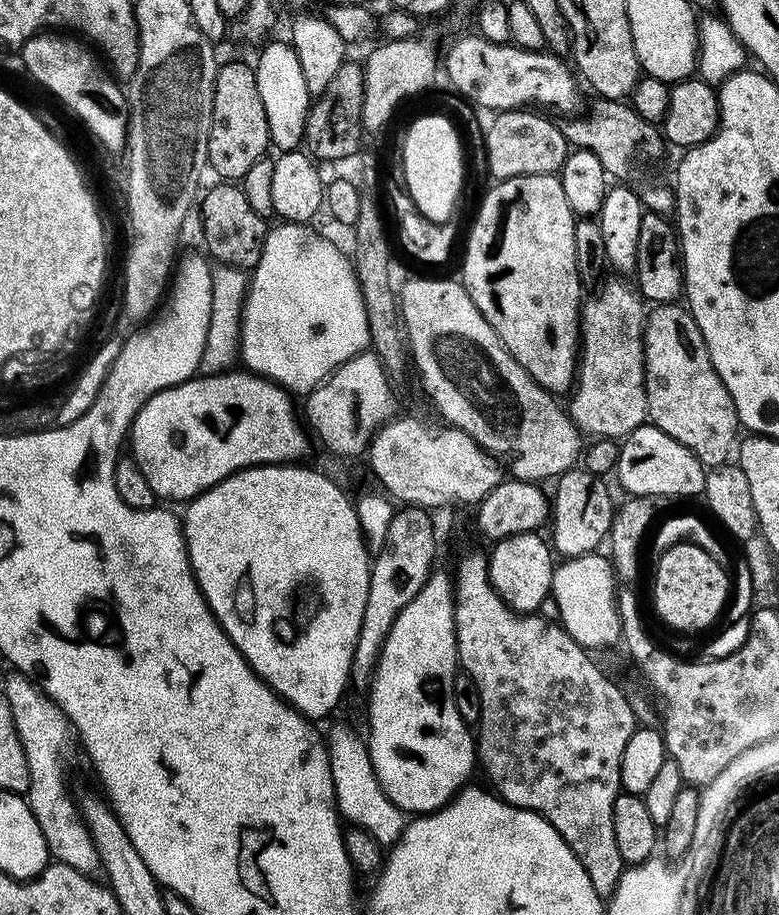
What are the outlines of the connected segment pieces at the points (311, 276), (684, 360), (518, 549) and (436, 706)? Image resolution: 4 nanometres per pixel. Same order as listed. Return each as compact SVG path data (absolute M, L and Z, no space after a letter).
M280 222L277 223L277 225L277 228L275 225L275 227L269 231L266 242L264 243L264 249L260 255L260 261L257 262L250 276L250 287L246 297L240 336L242 360L245 360L245 362L249 364L245 365L247 365L255 375L276 381L281 388L287 390L289 393L301 392L301 394L307 394L311 392L317 384L323 384L335 368L342 366L350 358L360 356L361 353L369 347L366 306L363 302L363 296L360 293L359 282L356 280L353 261L349 259L349 257L339 253L326 238L320 236L320 234L308 224Z
M673 302L655 305L649 311L644 330L644 362L648 420L666 430L670 438L682 442L708 468L725 463L731 452L733 455L738 440L736 428L741 427L741 422L722 378L714 370L714 362L710 362L702 330L698 330L698 322L694 322L687 307Z
M539 531L514 532L503 536L491 545L492 552L488 557L488 581L495 588L505 604L518 614L532 614L545 599L549 599L552 590L552 574L554 569L553 549L549 541L540 537Z
M440 570L433 571L432 575L429 576L428 581L426 582L426 586L422 586L422 590L419 594L415 596L410 603L408 603L403 610L396 615L396 621L394 622L394 626L390 626L390 634L387 638L384 639L384 645L380 647L378 653L378 659L375 661L374 667L376 667L376 673L372 676L372 693L368 696L368 734L366 733L366 743L369 752L369 756L372 759L373 769L376 771L376 776L380 780L381 788L387 794L388 798L393 801L403 811L405 814L427 814L429 812L435 812L437 808L443 808L445 804L448 803L449 800L452 799L453 796L456 795L457 792L460 791L461 788L465 787L469 783L468 775L472 772L472 764L477 763L478 753L476 750L476 745L474 743L474 736L470 733L469 725L464 724L462 722L462 718L458 714L458 706L454 706L454 682L456 681L456 677L458 675L458 657L456 655L456 619L454 618L454 584L450 579L449 573L448 576L444 572L440 572Z

